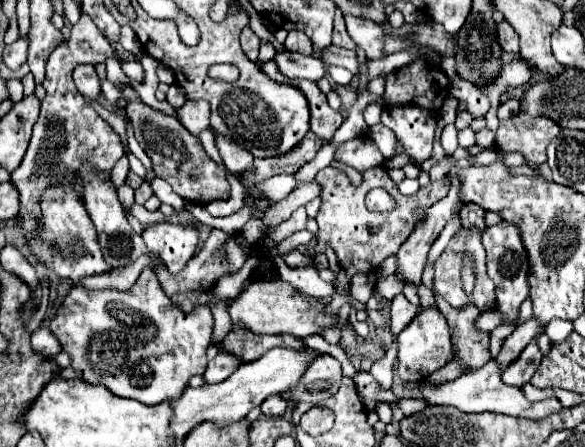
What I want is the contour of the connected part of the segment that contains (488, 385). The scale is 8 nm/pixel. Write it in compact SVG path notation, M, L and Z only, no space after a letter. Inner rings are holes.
M491 359L489 363L485 363L481 369L471 371L471 373L463 373L461 377L443 383L439 387L433 387L429 383L421 383L421 391L423 397L429 403L435 405L451 405L457 407L463 413L483 413L483 411L493 411L493 413L503 413L503 415L511 415L511 417L529 417L529 419L543 419L549 417L551 413L561 413L561 403L557 403L559 399L545 399L545 401L529 401L525 399L525 393L521 391L521 387L511 387L505 385L501 381L501 373L497 369L497 363Z

